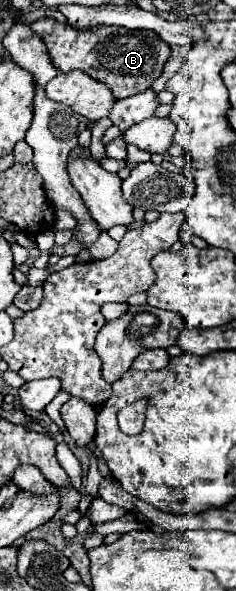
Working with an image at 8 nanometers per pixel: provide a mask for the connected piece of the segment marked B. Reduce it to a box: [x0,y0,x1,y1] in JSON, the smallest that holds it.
[31,18,171,98]

